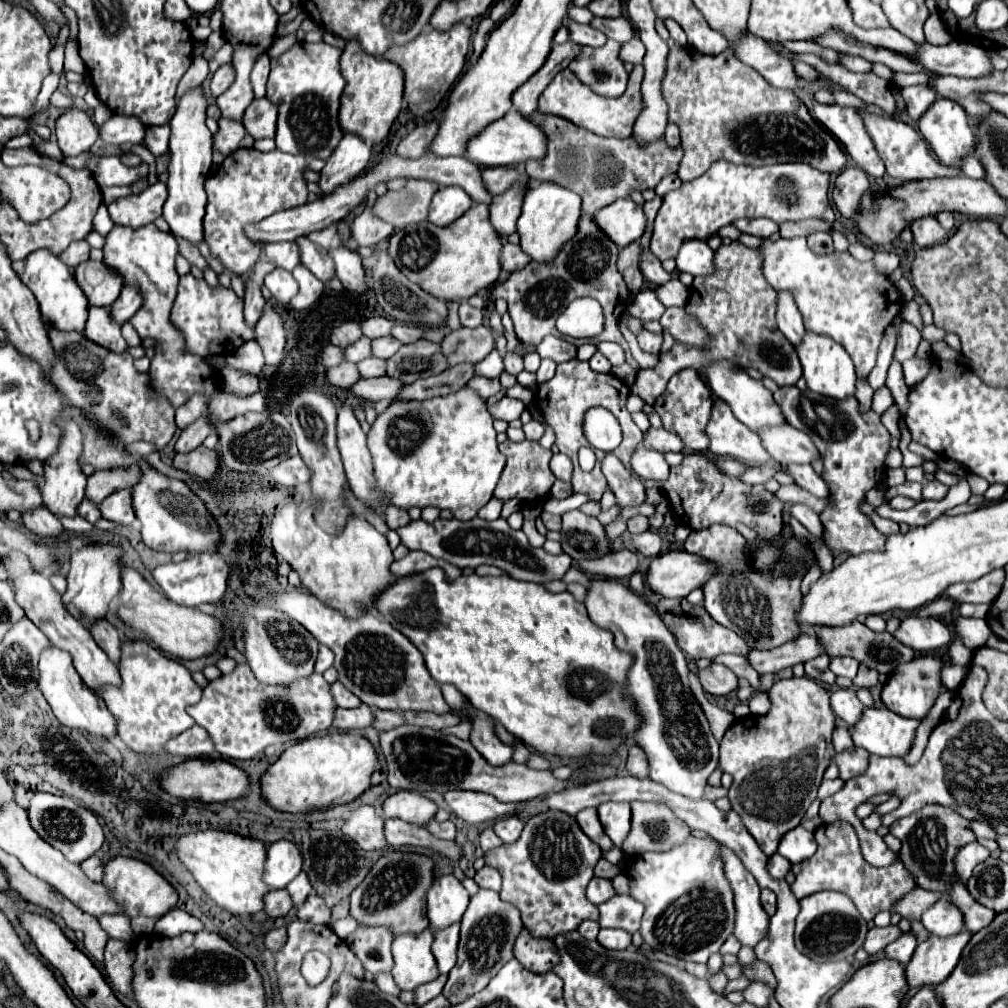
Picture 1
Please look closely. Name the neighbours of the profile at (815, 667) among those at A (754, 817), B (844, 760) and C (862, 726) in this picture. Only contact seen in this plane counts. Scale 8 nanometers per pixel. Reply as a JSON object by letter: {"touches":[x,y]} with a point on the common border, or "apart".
{"A":{"touches":[811,678]},"B":"apart","C":"apart"}

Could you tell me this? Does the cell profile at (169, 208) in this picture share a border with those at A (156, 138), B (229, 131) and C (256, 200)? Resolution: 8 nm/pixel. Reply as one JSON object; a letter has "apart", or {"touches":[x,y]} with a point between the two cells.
{"A":{"touches":[169,138]},"B":{"touches":[212,142]},"C":{"touches":[205,204]}}

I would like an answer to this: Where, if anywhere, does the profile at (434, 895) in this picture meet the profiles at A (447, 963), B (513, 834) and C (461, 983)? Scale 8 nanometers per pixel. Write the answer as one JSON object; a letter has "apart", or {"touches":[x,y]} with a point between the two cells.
{"A":{"touches":[446,926]},"B":"apart","C":{"touches":[466,908]}}

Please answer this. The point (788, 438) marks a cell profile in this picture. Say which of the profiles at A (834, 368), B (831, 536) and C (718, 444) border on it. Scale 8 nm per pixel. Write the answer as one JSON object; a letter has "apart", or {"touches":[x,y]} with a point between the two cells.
{"A":"apart","B":{"touches":[808,436]},"C":{"touches":[764,446]}}

